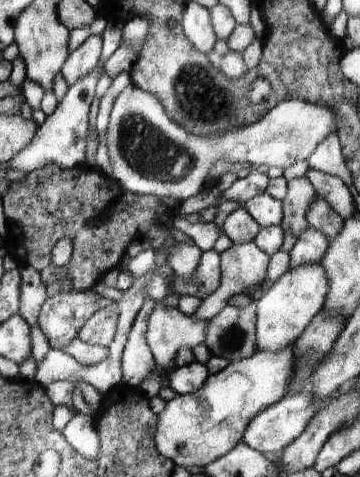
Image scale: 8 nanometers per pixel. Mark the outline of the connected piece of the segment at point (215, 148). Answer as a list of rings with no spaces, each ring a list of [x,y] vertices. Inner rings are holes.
[[[130,83],[114,101],[105,139],[112,163],[111,179],[123,191],[147,198],[172,197],[182,202],[202,191],[213,167],[221,160],[252,168],[268,165],[285,169],[311,157],[316,147],[334,132],[342,133],[332,109],[289,99],[269,110],[265,119],[257,123],[223,134],[196,136],[179,125],[151,92]]]

